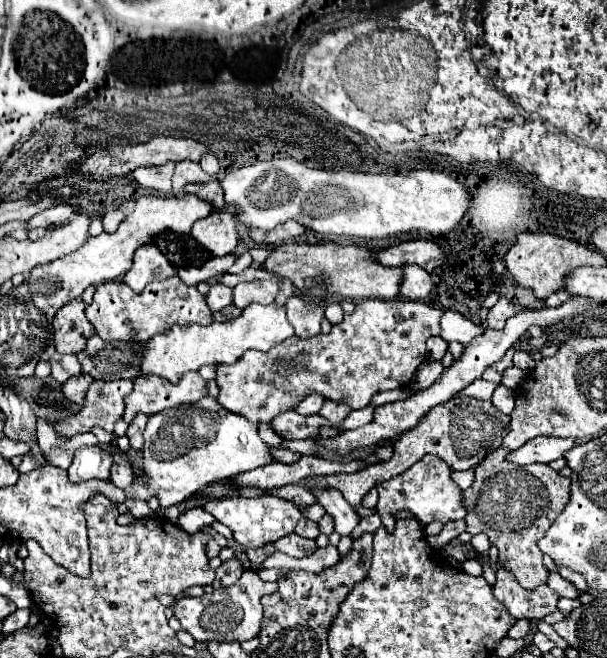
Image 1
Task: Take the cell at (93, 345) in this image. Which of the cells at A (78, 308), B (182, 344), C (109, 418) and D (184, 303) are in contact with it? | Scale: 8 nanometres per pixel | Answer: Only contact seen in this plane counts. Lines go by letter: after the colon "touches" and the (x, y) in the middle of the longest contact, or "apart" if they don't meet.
A: touches (86, 344)
B: touches (141, 359)
C: touches (114, 380)
D: touches (118, 340)

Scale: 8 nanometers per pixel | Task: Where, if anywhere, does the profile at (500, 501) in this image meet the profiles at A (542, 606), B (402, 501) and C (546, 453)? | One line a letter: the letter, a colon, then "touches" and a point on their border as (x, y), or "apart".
A: touches (517, 579)
B: touches (463, 505)
C: touches (525, 464)

